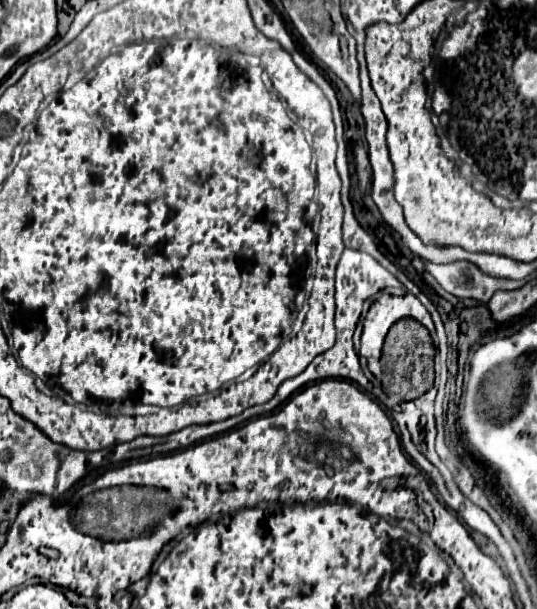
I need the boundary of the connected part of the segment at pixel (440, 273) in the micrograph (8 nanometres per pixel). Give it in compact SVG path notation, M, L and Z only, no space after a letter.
M426 262L426 270L438 280L438 284L450 292L452 296L458 296L458 298L474 298L478 302L488 302L492 298L492 294L496 290L514 290L516 286L508 280L496 280L496 278L490 278L486 274L480 274L480 270L468 262L456 262L456 264L430 264Z

